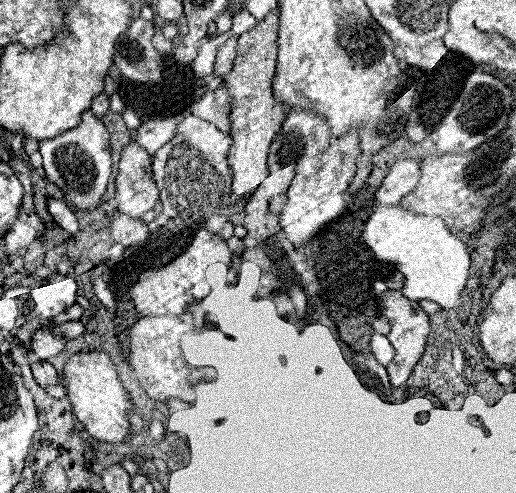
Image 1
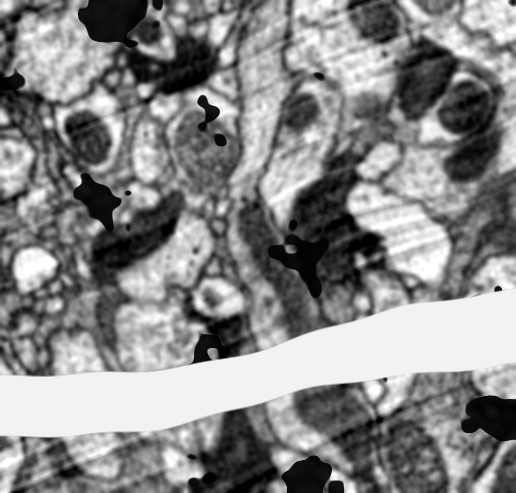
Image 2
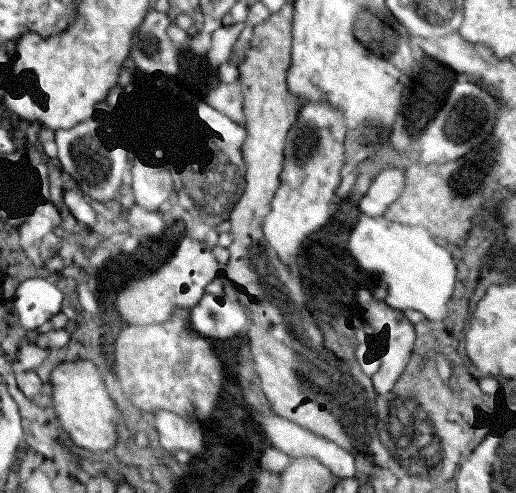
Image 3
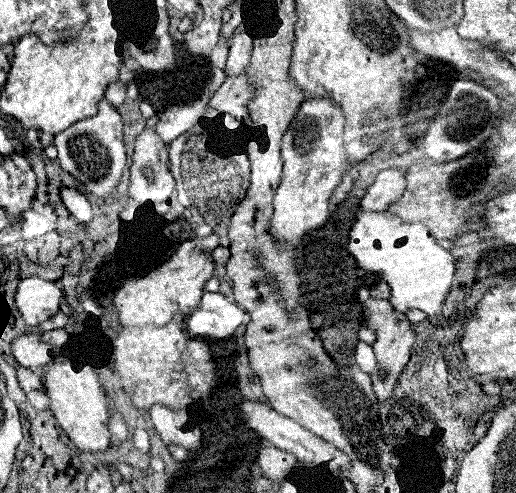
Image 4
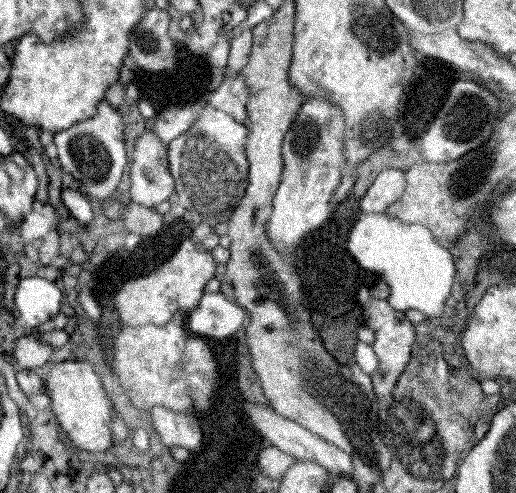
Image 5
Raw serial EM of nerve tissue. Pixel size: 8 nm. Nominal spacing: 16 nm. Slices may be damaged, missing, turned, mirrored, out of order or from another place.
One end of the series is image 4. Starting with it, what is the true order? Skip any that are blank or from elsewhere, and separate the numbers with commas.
4, 5, 1, 3, 2

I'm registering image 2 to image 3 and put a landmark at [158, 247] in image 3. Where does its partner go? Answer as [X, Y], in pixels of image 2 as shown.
[155, 221]

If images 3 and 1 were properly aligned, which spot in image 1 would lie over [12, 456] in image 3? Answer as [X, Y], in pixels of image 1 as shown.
[27, 447]

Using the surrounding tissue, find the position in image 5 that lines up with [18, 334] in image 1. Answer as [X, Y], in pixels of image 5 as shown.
[3, 343]

